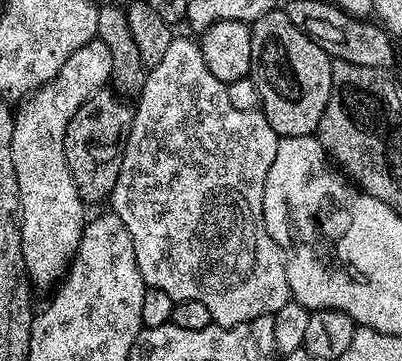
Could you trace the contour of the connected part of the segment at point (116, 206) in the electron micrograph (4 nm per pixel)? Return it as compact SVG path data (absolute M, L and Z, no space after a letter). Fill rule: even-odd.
M176 35L169 42L168 52L162 56L161 62L157 62L148 71L145 86L137 97L137 103L134 105L135 117L131 123L131 133L127 139L127 145L123 151L121 158L121 174L117 174L117 186L113 186L109 197L110 211L116 212L121 218L121 222L125 222L125 230L129 230L129 238L133 238L133 254L137 254L137 270L141 270L141 278L149 288L157 290L165 290L165 294L169 294L175 300L192 300L193 302L201 302L211 315L212 321L221 327L237 327L239 323L247 323L250 320L261 318L262 315L274 316L277 310L281 310L281 306L292 303L291 291L289 290L289 278L287 277L287 261L283 258L283 251L277 246L277 242L269 234L269 230L265 226L265 218L263 217L263 195L265 194L265 178L269 174L269 166L273 166L273 157L277 154L277 146L281 137L273 130L273 126L269 126L269 122L263 117L262 111L256 110L237 110L233 106L233 102L229 102L229 94L227 93L227 85L222 84L217 78L213 78L213 74L209 74L209 66L205 66L205 58L201 54L198 43L193 39L186 40L185 37Z

